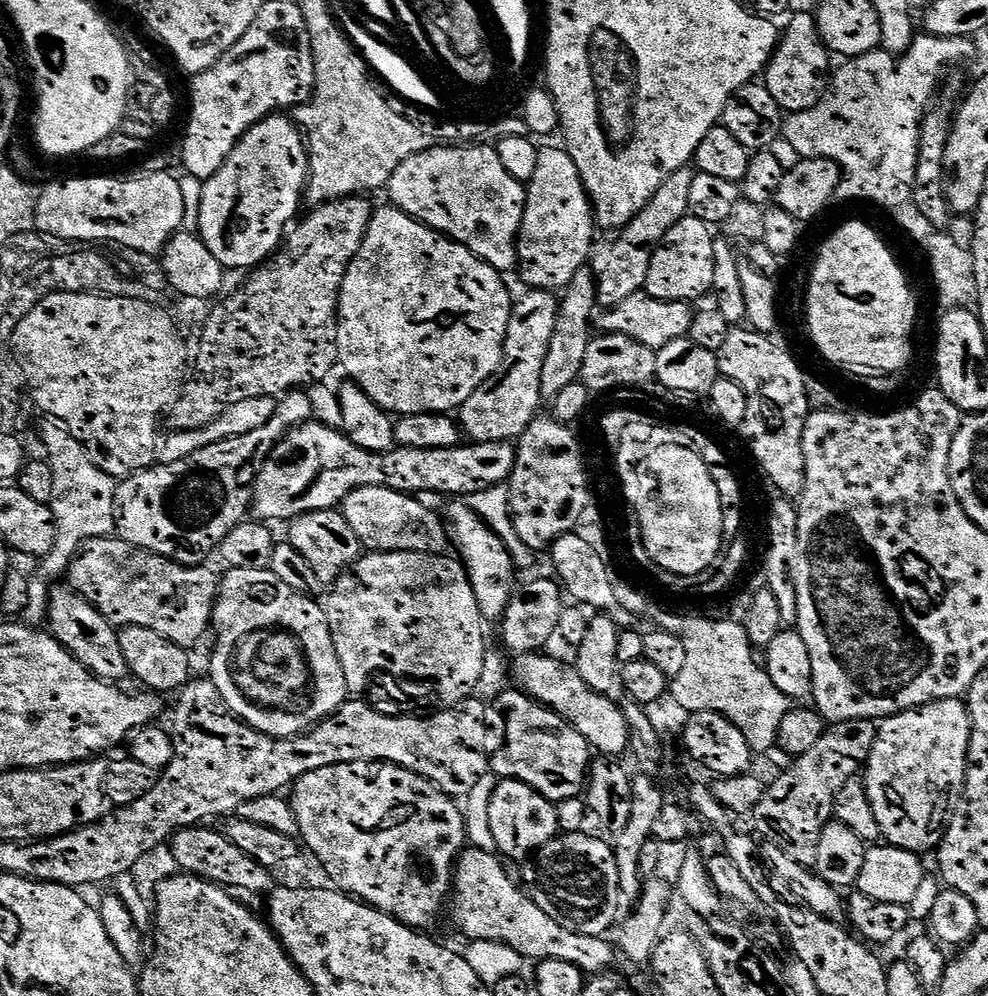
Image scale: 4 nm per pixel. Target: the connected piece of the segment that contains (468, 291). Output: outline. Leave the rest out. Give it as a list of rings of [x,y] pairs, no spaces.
[[[385,206],[377,207],[372,214],[372,221],[364,235],[362,246],[358,254],[350,262],[350,266],[344,275],[344,281],[340,287],[340,310],[336,321],[336,355],[339,367],[348,371],[349,381],[355,381],[358,387],[367,394],[378,407],[397,417],[413,416],[423,412],[438,412],[441,414],[455,413],[482,386],[495,374],[504,357],[504,338],[508,325],[512,306],[513,293],[508,293],[504,285],[505,277],[494,266],[490,266],[482,258],[478,258],[469,248],[462,246],[457,240],[451,240],[432,228],[418,222],[410,214],[402,210]]]

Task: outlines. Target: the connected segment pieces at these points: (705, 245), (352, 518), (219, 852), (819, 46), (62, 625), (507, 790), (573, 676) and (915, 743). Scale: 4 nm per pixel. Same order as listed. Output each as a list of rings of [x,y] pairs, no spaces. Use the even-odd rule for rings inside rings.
[[[689,215],[680,219],[667,232],[661,247],[655,249],[652,253],[649,273],[644,280],[644,290],[646,293],[659,300],[683,300],[685,302],[692,302],[692,299],[698,298],[705,293],[708,294],[714,278],[714,240],[715,235],[711,227],[702,222],[701,219],[696,219]]]
[[[384,486],[355,488],[344,499],[342,511],[350,530],[358,534],[361,549],[368,552],[421,552],[443,556],[449,551],[450,537],[445,521],[436,516],[415,495]]]
[[[187,826],[177,829],[170,840],[172,856],[181,867],[181,871],[194,875],[202,880],[209,880],[213,884],[225,886],[230,890],[240,888],[252,894],[271,895],[278,886],[274,875],[256,860],[250,858],[244,851],[234,846],[221,831],[208,829],[208,826]]]
[[[811,11],[800,12],[783,29],[780,42],[768,61],[768,67],[762,73],[762,83],[766,90],[770,90],[770,98],[778,102],[781,112],[791,114],[810,110],[822,102],[828,93],[830,83],[830,68],[828,72],[830,53],[820,32],[816,29],[816,22]]]
[[[53,585],[48,592],[47,625],[49,633],[94,676],[108,683],[120,684],[129,679],[126,658],[121,652],[121,642],[117,629],[108,621],[95,605],[78,595],[69,585]]]
[[[501,779],[490,798],[490,834],[494,834],[496,852],[505,861],[524,860],[558,836],[556,804],[538,794],[521,780]]]
[[[520,654],[515,657],[512,664],[512,676],[517,680],[519,687],[533,700],[543,704],[545,708],[550,708],[557,712],[568,724],[572,725],[582,738],[586,738],[593,749],[608,758],[620,758],[620,755],[629,751],[628,726],[626,718],[623,716],[621,705],[611,696],[604,696],[601,692],[596,692],[589,684],[582,682],[582,678],[577,674],[575,667],[571,664],[563,664],[556,661],[547,654]]]
[[[963,699],[936,700],[921,708],[896,712],[879,721],[876,741],[868,755],[864,785],[870,794],[870,806],[874,806],[874,818],[878,818],[881,837],[893,848],[925,854],[939,849],[944,832],[952,821],[952,814],[964,794],[964,779],[968,769],[968,743],[972,733],[972,718]]]

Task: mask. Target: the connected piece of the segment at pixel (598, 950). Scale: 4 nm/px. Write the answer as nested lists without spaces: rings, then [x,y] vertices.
[[[465,847],[461,851],[454,869],[454,883],[450,893],[450,912],[452,908],[452,920],[462,935],[468,936],[469,941],[474,940],[496,940],[499,944],[505,944],[514,951],[532,962],[542,960],[561,960],[578,966],[585,974],[604,974],[608,968],[618,960],[618,952],[615,947],[607,944],[607,939],[598,936],[583,936],[577,932],[571,932],[564,928],[546,910],[542,910],[532,899],[531,895],[523,887],[512,881],[512,876],[507,872],[505,861],[496,852],[487,852],[481,848]]]

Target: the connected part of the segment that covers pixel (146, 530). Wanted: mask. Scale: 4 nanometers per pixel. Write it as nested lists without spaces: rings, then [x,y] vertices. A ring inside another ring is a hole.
[[[293,390],[279,401],[276,416],[270,418],[261,429],[241,436],[225,435],[224,440],[216,440],[205,448],[193,447],[180,460],[169,464],[153,463],[151,468],[142,468],[131,476],[123,477],[115,485],[115,535],[147,552],[174,558],[178,564],[196,566],[201,563],[200,556],[208,556],[219,549],[222,538],[234,530],[234,526],[244,523],[250,512],[250,500],[240,489],[240,475],[244,467],[256,456],[263,444],[271,445],[280,439],[289,428],[313,419],[312,400],[307,391]]]

